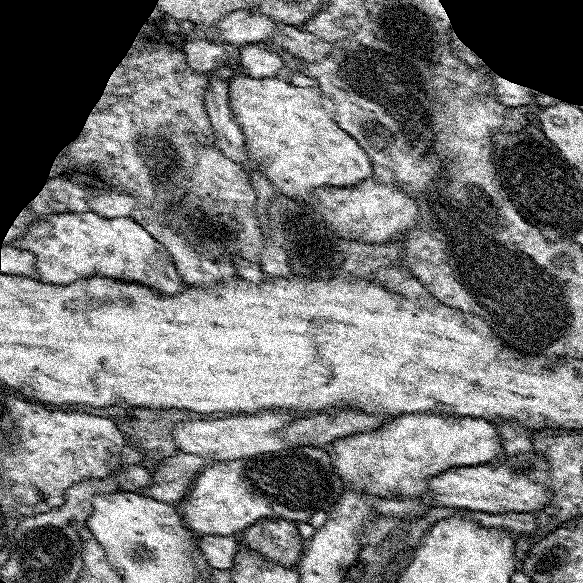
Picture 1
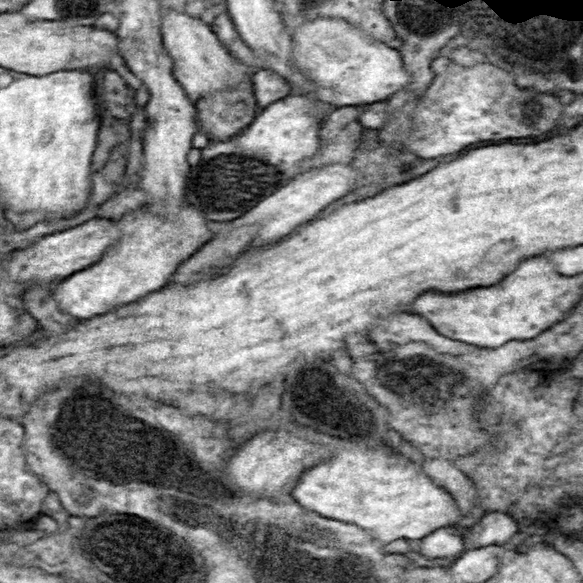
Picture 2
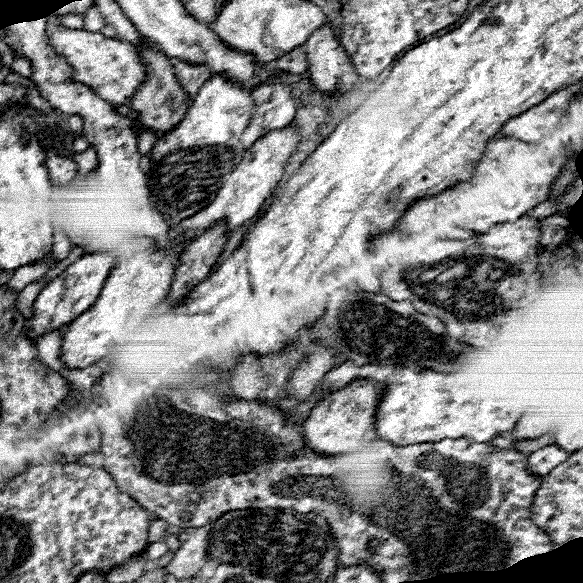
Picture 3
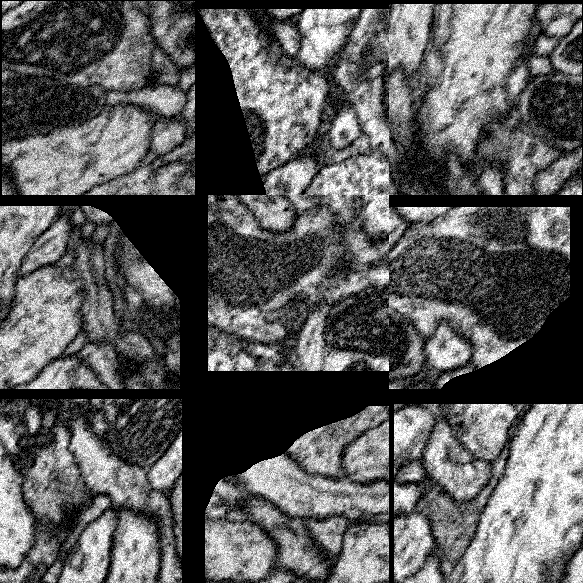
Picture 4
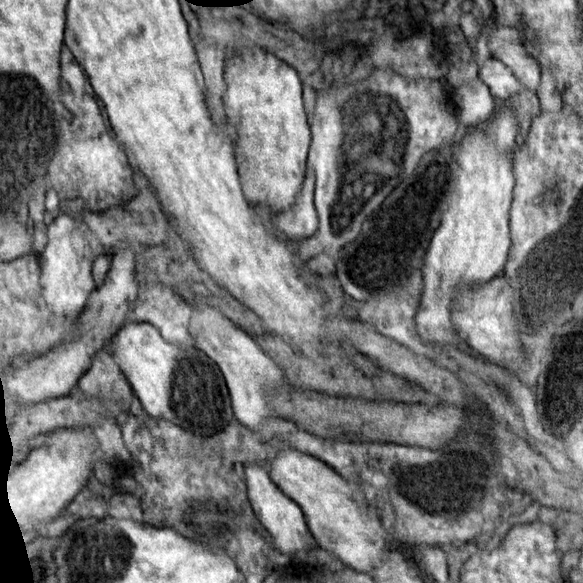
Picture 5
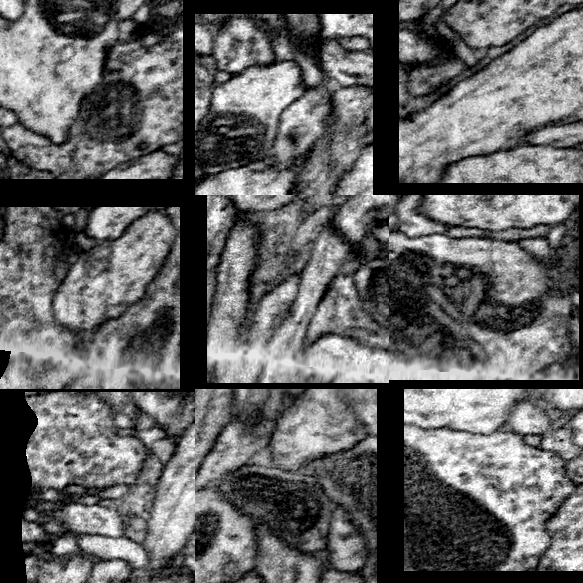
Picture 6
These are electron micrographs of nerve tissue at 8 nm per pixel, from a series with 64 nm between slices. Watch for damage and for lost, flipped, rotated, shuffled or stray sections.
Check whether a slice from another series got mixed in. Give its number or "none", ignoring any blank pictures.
none

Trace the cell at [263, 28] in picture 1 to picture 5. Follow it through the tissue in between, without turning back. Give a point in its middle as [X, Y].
[527, 69]

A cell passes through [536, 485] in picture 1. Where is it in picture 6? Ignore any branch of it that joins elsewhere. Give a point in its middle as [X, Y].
[112, 218]

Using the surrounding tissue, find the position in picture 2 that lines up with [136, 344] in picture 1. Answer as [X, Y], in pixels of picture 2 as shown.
[433, 238]

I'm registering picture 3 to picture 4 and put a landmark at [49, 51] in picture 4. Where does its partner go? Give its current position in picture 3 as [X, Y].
[452, 297]

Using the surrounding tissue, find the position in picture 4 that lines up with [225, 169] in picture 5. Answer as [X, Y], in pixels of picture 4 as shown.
[561, 523]

